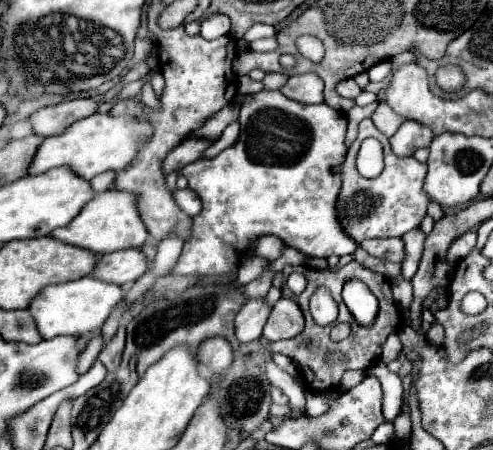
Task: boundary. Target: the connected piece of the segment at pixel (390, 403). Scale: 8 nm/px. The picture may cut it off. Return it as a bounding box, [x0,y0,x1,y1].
[366,361,404,421]

